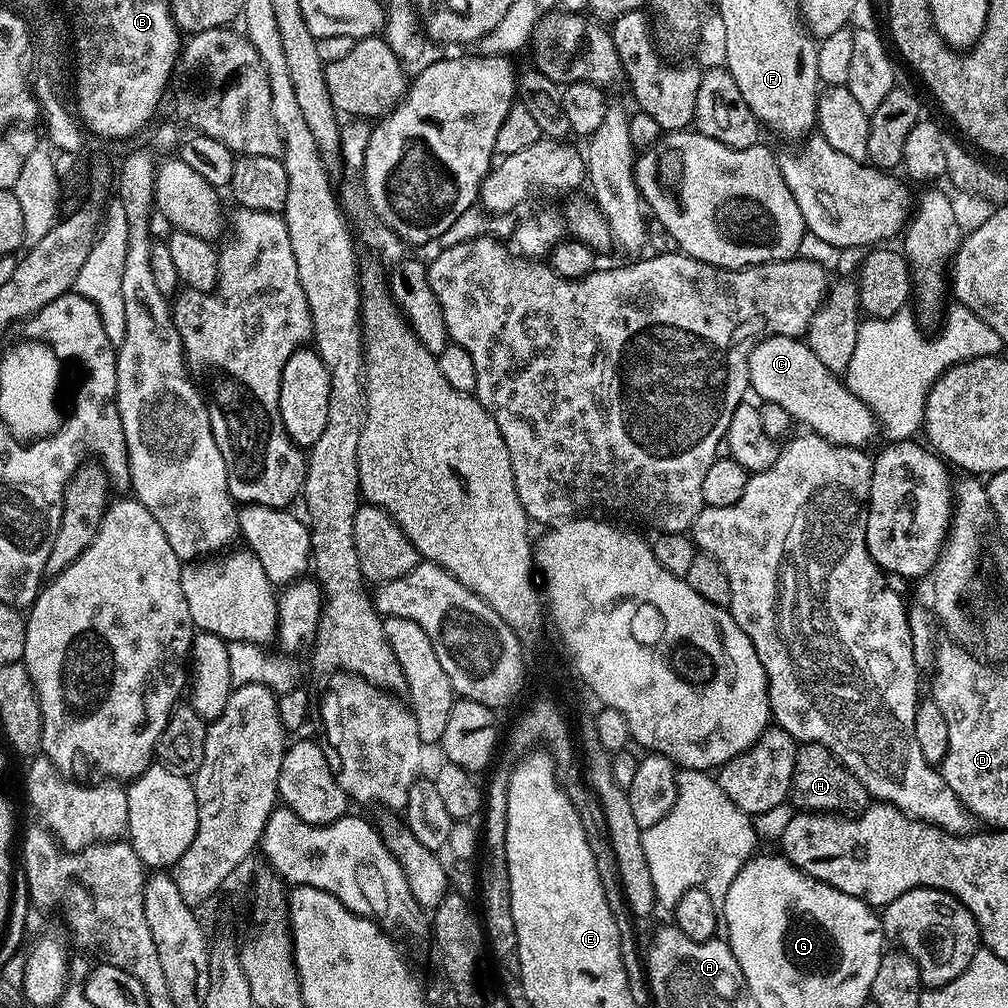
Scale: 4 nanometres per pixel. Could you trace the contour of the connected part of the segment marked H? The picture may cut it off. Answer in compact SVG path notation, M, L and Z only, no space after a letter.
M800 744L797 747L790 800L797 804L797 809L825 814L859 814L870 803L866 786L862 786L862 782L846 770L843 762L821 744Z

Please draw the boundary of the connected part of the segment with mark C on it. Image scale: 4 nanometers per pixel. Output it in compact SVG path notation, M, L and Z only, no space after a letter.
M765 336L757 340L748 355L748 387L753 393L757 392L757 394L760 395L759 399L761 401L775 402L778 406L782 406L782 410L786 410L786 414L791 416L797 425L805 424L805 426L808 427L805 429L807 429L809 433L826 438L831 444L842 444L844 446L850 446L851 448L864 448L875 438L876 434L878 436L877 418L874 413L872 413L871 409L868 408L866 402L864 402L862 398L856 397L837 373L831 372L826 366L822 366L818 354L814 354L814 350L810 350L803 339L794 336Z

